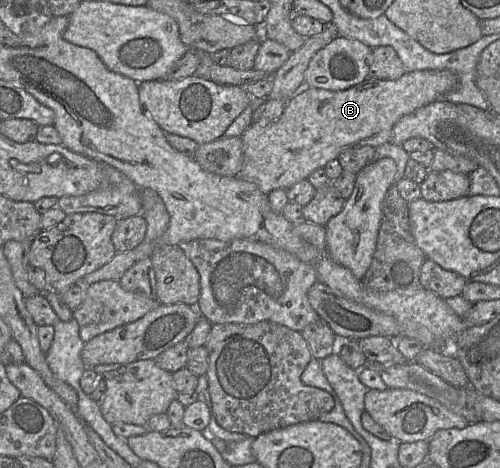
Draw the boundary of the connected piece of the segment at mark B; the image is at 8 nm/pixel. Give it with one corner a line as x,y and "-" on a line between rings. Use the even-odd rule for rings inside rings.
416,70
405,72
397,79
367,77
364,81
340,91
305,86
290,97
282,115
272,122
253,122
241,135
243,144
243,167
238,176
256,184
269,194
275,189
288,190
295,183
307,179
318,168
338,158
345,150
359,147
379,147
391,142
392,129
403,116
418,108
444,99
444,95
457,85
457,76
450,70

